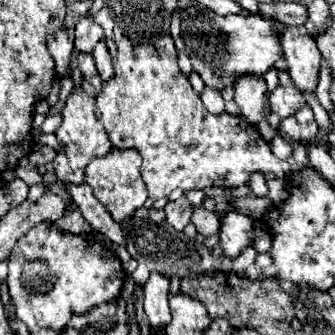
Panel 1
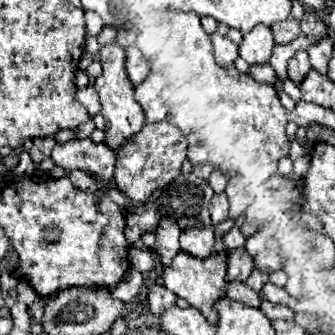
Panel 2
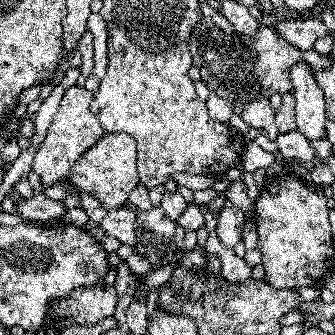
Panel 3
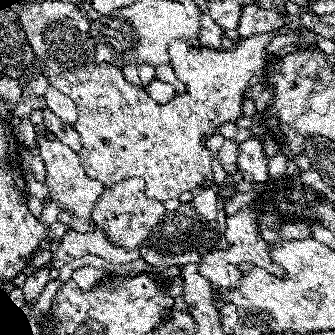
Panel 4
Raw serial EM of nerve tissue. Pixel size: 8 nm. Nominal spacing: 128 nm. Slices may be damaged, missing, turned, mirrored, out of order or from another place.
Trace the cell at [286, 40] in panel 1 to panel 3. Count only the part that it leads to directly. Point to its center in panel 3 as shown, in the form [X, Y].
[312, 120]

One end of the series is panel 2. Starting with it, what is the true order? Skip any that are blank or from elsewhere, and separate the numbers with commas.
2, 4, 1, 3

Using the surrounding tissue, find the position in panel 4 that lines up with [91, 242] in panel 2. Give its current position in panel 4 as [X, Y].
[119, 316]

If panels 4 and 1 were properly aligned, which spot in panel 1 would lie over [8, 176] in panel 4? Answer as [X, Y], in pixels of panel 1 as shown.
[31, 98]

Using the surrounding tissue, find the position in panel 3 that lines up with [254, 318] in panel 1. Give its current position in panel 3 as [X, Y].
[236, 325]

